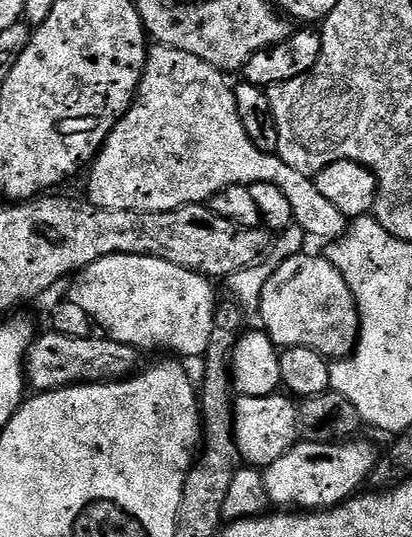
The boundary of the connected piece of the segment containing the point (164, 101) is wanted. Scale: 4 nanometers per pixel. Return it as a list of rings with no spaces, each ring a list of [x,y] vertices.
[[[152,44],[147,50],[145,71],[139,84],[139,90],[133,94],[131,106],[127,109],[126,115],[115,124],[113,131],[107,136],[107,142],[104,143],[99,154],[95,156],[93,164],[90,166],[89,174],[91,173],[91,178],[87,181],[86,200],[92,205],[108,209],[109,211],[160,213],[161,211],[180,209],[186,205],[202,205],[210,202],[211,197],[217,195],[217,191],[221,191],[225,187],[233,187],[234,185],[250,187],[257,183],[273,183],[273,187],[278,187],[285,194],[285,199],[289,199],[289,207],[293,207],[293,215],[295,216],[294,224],[298,225],[308,238],[320,237],[323,243],[330,243],[342,237],[347,231],[349,219],[345,215],[341,215],[341,211],[337,211],[337,207],[333,207],[333,203],[329,203],[329,199],[325,199],[325,195],[321,195],[321,191],[317,191],[314,180],[306,173],[293,171],[293,167],[289,167],[289,163],[285,163],[276,154],[261,151],[255,146],[253,139],[249,139],[249,135],[245,135],[245,127],[241,123],[241,115],[237,115],[235,91],[232,82],[229,83],[227,81],[230,80],[220,73],[219,70],[209,67],[209,63],[197,59],[197,55],[189,55],[189,51],[177,51],[173,47]]]

